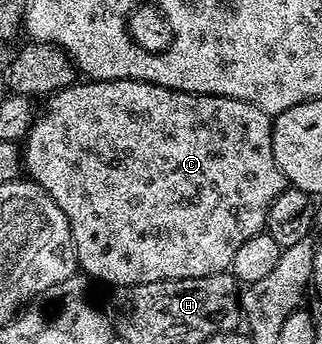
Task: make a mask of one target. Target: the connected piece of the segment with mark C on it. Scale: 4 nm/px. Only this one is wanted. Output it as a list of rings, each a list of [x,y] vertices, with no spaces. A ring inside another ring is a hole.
[[[133,79],[111,81],[77,81],[47,96],[44,112],[35,116],[22,140],[22,167],[27,178],[38,184],[54,201],[70,221],[70,233],[76,250],[79,270],[89,280],[112,283],[113,288],[129,287],[150,281],[166,281],[182,277],[206,277],[219,271],[228,271],[237,284],[247,285],[268,276],[278,261],[280,248],[265,230],[270,205],[284,192],[286,180],[278,161],[266,161],[266,129],[271,128],[273,116],[246,101],[217,95],[195,95],[185,91],[166,89],[162,85],[143,83]]]

